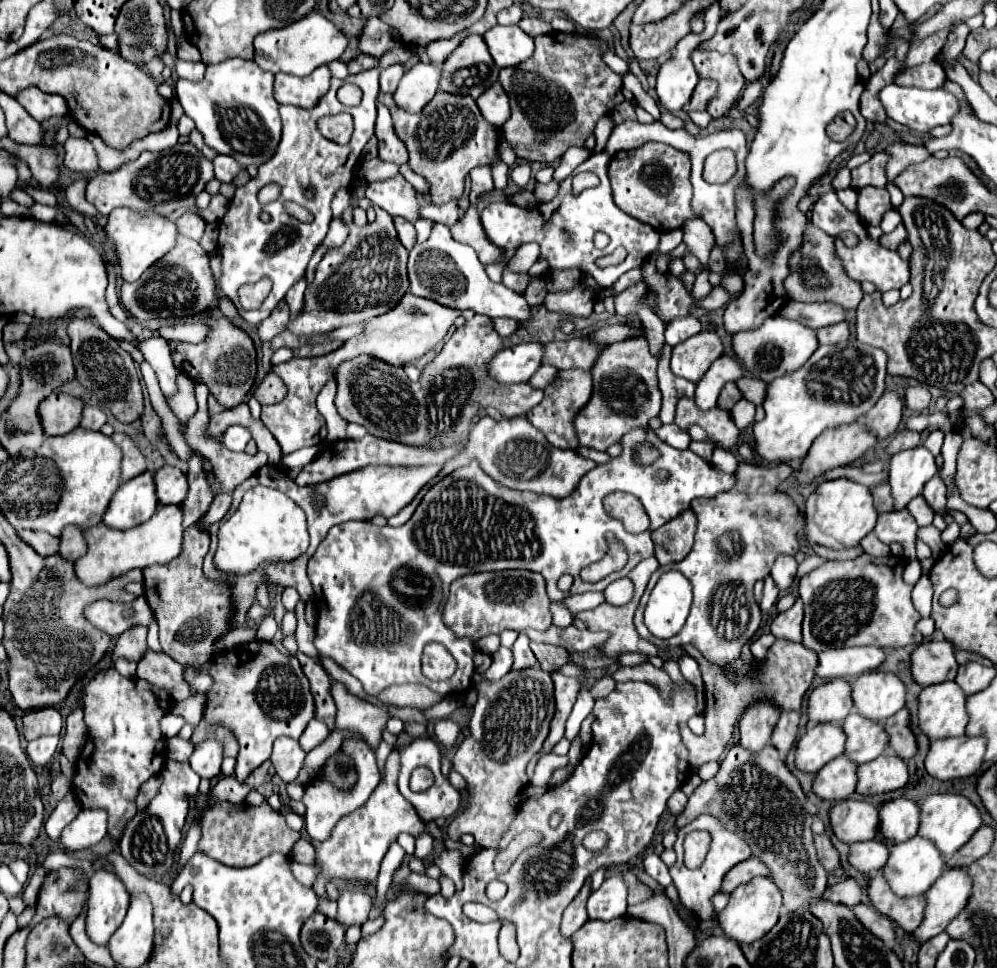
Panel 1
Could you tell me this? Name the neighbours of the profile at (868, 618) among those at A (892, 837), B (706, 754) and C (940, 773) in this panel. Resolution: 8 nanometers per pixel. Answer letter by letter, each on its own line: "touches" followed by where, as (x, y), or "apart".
A: apart
B: touches (809, 648)
C: apart

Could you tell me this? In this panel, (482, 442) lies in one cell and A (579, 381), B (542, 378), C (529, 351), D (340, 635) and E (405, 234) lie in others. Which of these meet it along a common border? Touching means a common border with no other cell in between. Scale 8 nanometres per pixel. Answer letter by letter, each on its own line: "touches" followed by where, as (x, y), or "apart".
A: touches (545, 437)
B: apart
C: apart
D: touches (522, 490)
E: apart

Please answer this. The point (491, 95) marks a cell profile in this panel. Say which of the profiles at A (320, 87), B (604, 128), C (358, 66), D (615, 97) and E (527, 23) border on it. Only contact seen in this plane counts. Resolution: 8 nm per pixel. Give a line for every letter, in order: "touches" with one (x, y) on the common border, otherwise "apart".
A: apart
B: apart
C: apart
D: touches (508, 99)
E: apart

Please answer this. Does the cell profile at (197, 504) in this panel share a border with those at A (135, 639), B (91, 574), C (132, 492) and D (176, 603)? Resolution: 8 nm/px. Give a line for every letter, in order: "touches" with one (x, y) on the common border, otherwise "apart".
A: apart
B: touches (182, 516)
C: apart
D: touches (191, 525)

